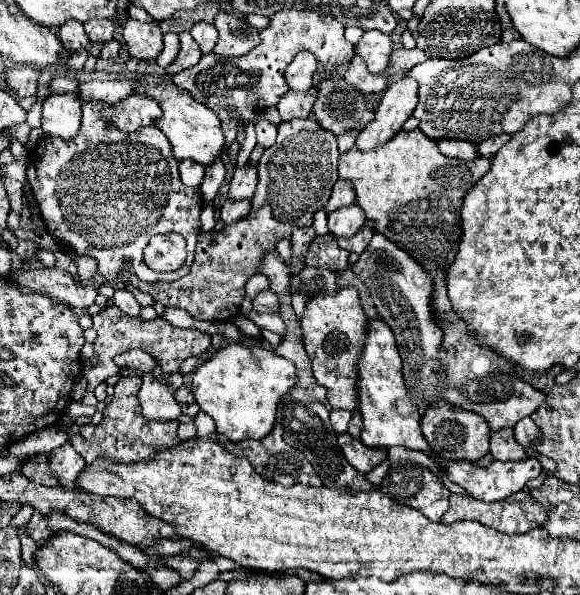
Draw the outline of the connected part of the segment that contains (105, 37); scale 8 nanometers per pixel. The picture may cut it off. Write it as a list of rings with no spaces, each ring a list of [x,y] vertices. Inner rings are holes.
[[[90,19],[88,23],[84,23],[84,29],[86,29],[86,35],[90,37],[90,41],[110,41],[112,39],[112,33],[114,33],[114,21],[110,19]]]

